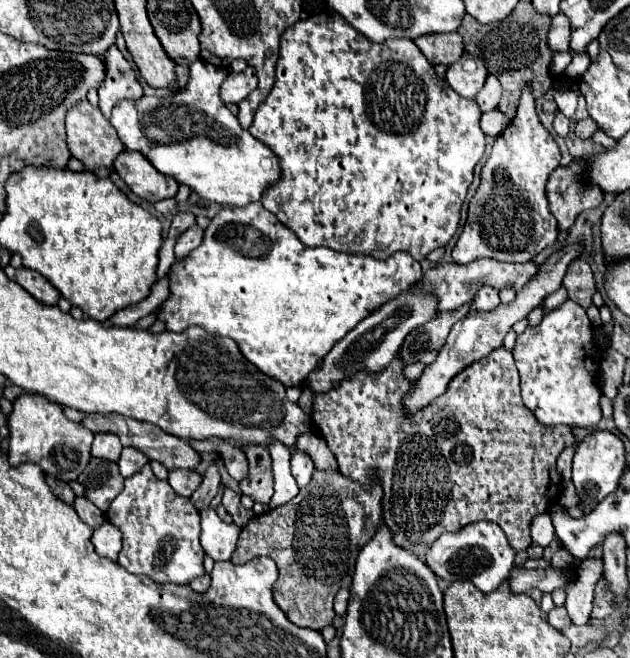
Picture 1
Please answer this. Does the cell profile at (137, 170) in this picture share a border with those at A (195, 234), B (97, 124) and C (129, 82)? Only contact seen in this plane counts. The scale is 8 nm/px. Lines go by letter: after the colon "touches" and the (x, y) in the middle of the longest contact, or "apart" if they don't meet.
A: apart
B: touches (116, 157)
C: apart

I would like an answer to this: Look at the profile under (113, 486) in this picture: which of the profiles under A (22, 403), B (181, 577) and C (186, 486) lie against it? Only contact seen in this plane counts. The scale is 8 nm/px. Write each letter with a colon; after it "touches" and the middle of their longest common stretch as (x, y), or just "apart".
A: touches (84, 469)
B: touches (115, 496)
C: apart

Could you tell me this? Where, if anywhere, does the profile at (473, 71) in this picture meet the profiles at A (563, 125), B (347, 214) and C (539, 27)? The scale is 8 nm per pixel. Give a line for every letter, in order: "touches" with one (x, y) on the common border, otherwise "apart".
A: apart
B: touches (456, 91)
C: touches (479, 59)

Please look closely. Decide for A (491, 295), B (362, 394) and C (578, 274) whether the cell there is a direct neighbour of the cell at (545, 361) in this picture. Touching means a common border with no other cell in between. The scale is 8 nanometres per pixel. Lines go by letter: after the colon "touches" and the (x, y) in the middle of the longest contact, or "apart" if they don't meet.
A: apart
B: touches (525, 404)
C: touches (576, 303)

